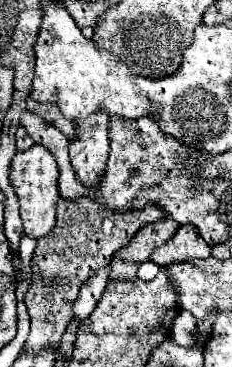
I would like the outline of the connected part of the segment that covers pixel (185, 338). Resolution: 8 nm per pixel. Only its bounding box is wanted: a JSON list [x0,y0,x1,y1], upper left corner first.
[171,311,197,347]

